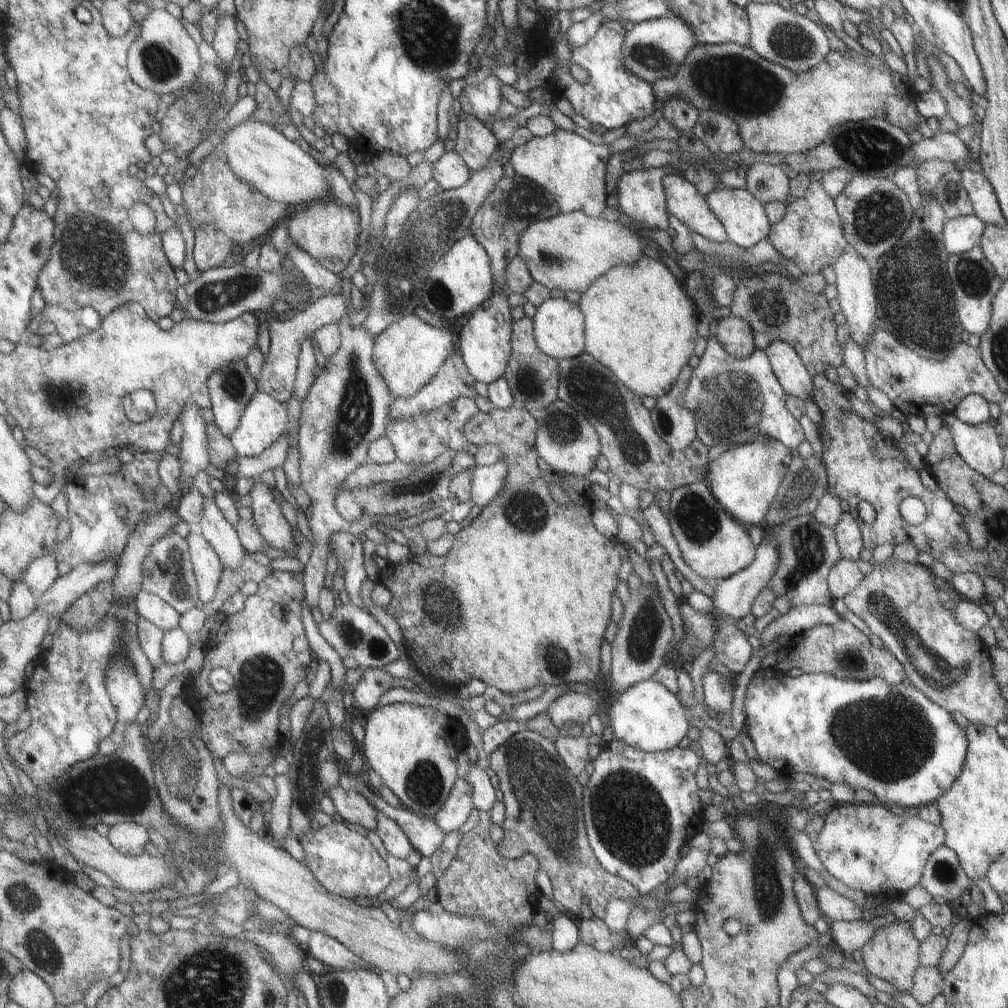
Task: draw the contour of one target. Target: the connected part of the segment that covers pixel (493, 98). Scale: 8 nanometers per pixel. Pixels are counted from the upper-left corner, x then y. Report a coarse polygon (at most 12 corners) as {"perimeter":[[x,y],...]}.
{"perimeter":[[488,76],[468,85],[464,96],[472,115],[491,120],[502,100],[502,81]]}

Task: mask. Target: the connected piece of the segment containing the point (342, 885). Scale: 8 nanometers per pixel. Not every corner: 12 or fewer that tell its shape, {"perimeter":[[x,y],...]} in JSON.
{"perimeter":[[334,821],[298,841],[342,899],[381,898],[393,880],[372,840]]}

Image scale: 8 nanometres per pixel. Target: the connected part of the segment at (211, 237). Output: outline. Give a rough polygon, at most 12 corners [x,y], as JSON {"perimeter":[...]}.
{"perimeter":[[205,225],[196,230],[201,273],[228,264],[238,243]]}

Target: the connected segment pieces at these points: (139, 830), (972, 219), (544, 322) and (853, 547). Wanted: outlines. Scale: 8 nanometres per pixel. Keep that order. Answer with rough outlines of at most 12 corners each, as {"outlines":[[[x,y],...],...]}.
{"outlines":[[[135,823],[111,828],[107,837],[126,855],[140,855],[150,832]],[[974,214],[948,219],[941,242],[948,255],[979,245],[985,223]],[[550,297],[537,306],[534,340],[559,362],[583,354],[577,304]],[[854,515],[834,530],[841,559],[860,559],[865,547]]]}

